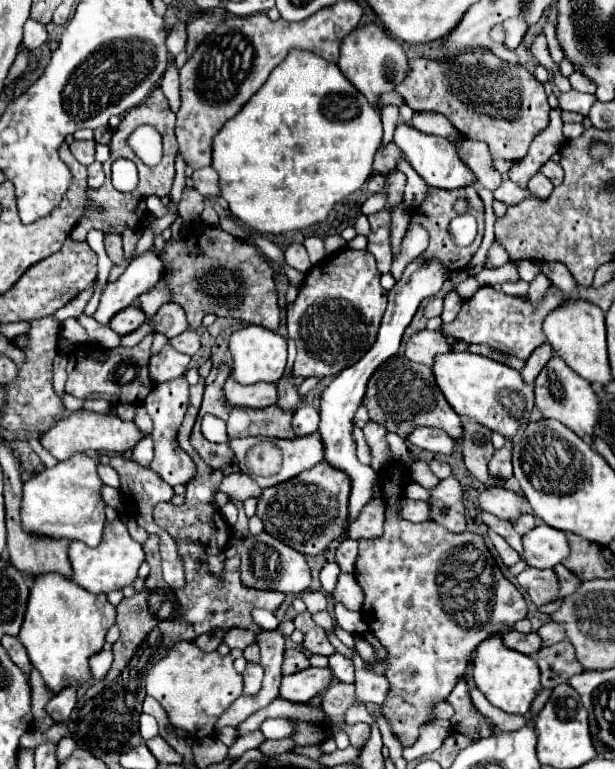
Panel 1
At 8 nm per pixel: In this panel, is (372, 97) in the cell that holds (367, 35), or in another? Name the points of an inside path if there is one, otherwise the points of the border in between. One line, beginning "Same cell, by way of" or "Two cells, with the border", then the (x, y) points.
Same cell, by way of (367, 89)

